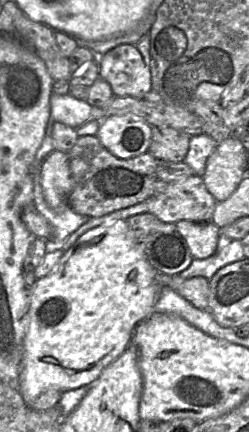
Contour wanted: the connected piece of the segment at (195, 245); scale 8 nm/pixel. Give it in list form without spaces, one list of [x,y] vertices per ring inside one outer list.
[[[180,220],[175,225],[186,241],[194,259],[206,258],[215,252],[220,235],[220,227],[213,221],[193,222]]]

